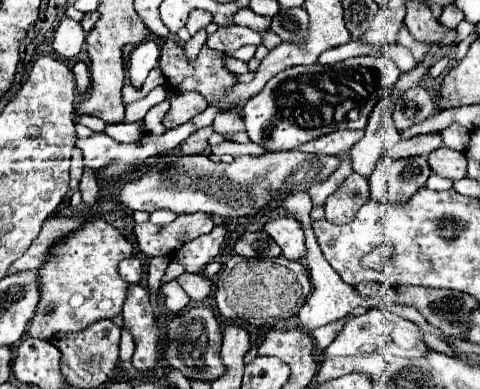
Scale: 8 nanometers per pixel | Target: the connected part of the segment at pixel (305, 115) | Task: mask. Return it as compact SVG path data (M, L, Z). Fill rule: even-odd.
M358 56L358 58L348 58L342 62L336 62L332 66L312 64L312 66L288 68L288 70L276 74L260 94L256 94L254 98L250 98L244 104L242 118L244 118L248 138L252 142L260 144L262 148L266 148L266 152L282 152L282 150L298 148L304 142L310 142L314 138L320 138L320 136L336 132L336 130L364 128L378 98L382 98L382 94L386 94L388 86L396 84L398 76L400 76L398 66L386 56Z

